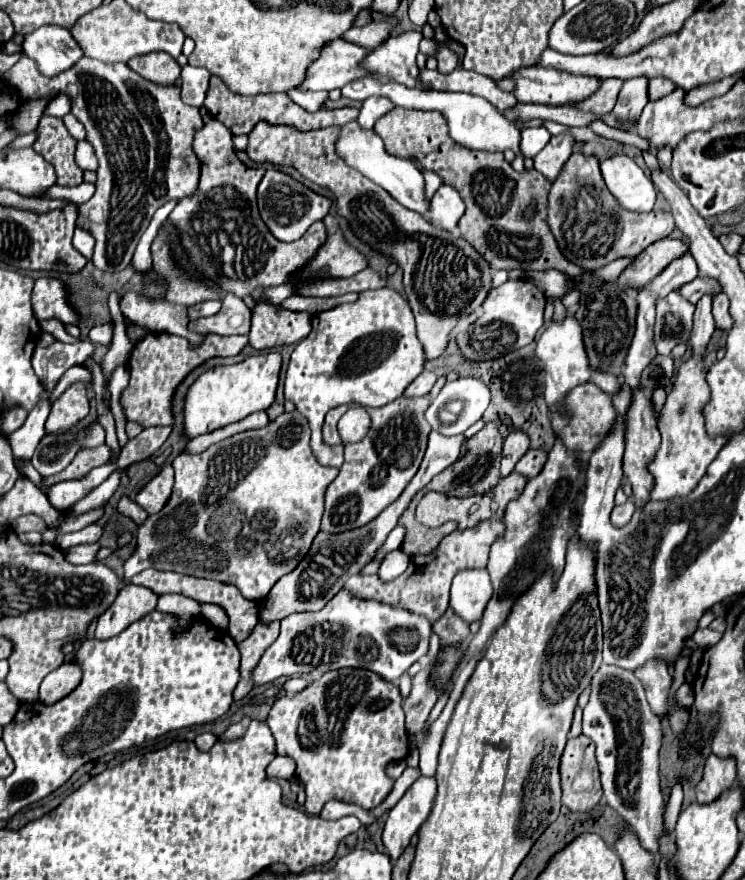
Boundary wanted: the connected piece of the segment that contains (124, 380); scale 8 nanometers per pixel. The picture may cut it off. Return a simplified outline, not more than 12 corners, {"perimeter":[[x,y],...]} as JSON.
{"perimeter":[[128,364],[116,366],[108,378],[110,408],[116,418],[120,448],[126,446],[120,396],[128,386]]}

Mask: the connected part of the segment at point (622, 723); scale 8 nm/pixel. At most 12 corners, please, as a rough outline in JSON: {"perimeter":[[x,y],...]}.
{"perimeter":[[602,664],[582,710],[606,802],[660,860],[662,722]]}

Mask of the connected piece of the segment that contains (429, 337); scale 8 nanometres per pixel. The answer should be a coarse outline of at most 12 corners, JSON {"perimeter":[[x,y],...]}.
{"perimeter":[[258,122],[246,154],[294,166],[404,270],[426,358],[492,288],[464,238],[336,152],[338,126]]}

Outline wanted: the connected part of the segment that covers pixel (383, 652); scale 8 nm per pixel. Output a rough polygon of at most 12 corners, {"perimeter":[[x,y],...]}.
{"perimeter":[[344,588],[292,614],[254,670],[364,668],[392,682],[428,654],[426,616]]}

